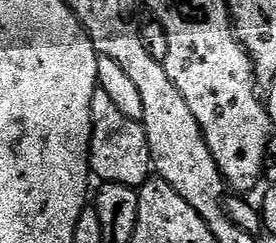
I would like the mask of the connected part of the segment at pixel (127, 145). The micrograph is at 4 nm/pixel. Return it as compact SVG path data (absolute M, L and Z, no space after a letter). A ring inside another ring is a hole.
M100 89L91 97L91 145L89 146L89 169L98 175L101 183L118 183L139 189L151 178L153 158L149 155L145 124L126 117Z

